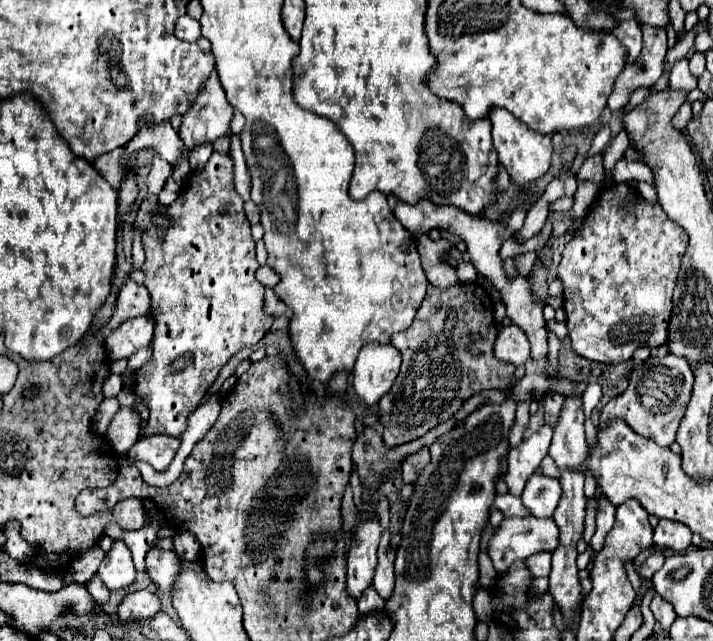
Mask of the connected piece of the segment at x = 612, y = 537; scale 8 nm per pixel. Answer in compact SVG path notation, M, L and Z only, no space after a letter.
M627 499L625 503L621 503L617 507L617 517L615 517L615 525L613 529L607 533L605 537L605 545L603 549L595 555L595 565L591 571L591 581L593 587L605 587L605 595L621 595L623 605L621 607L629 607L635 601L635 591L631 587L631 581L627 577L627 569L625 563L633 561L641 551L649 549L653 545L653 529L647 521L647 511L641 503L637 503L637 499Z

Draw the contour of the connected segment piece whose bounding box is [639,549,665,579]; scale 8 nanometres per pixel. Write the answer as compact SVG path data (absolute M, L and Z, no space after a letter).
M655 549L655 553L651 553L651 555L647 557L647 561L641 565L639 573L641 573L645 579L649 579L655 571L659 571L659 569L663 567L663 563L665 563L663 551L661 551L661 549Z

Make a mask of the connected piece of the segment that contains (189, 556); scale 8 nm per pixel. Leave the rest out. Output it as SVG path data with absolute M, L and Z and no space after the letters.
M178 531L173 537L173 544L175 552L187 562L196 560L202 550L196 537L189 531Z

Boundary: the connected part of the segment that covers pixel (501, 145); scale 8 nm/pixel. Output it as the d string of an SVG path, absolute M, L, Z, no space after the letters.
M493 107L489 111L489 119L493 123L493 147L499 155L499 163L507 169L513 183L527 185L535 179L539 179L547 169L551 161L551 135L537 135L535 131L529 131L525 123L517 121L509 111L501 107Z

